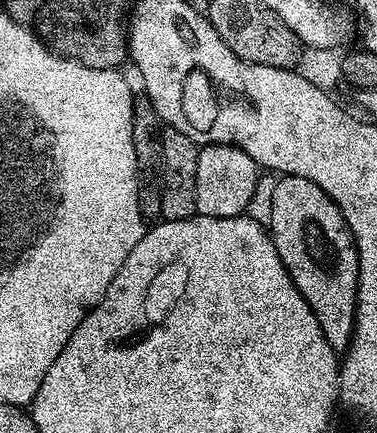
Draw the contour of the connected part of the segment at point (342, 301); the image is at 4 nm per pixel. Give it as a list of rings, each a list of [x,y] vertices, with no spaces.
[[[283,175],[276,179],[276,190],[272,194],[272,222],[268,225],[268,231],[280,262],[284,262],[296,290],[300,290],[304,302],[308,302],[316,314],[316,322],[320,322],[320,330],[324,338],[328,338],[328,346],[332,346],[336,354],[345,353],[354,333],[354,311],[358,301],[358,248],[344,214],[336,202],[332,202],[332,198],[316,186],[316,182],[303,176]]]

